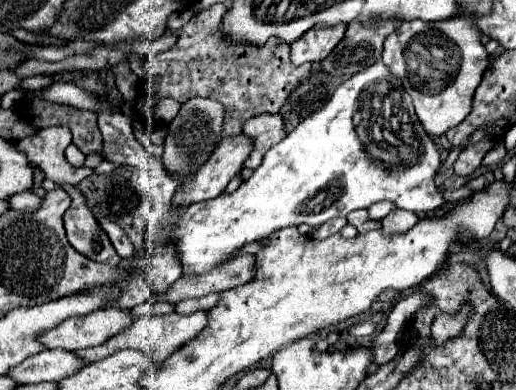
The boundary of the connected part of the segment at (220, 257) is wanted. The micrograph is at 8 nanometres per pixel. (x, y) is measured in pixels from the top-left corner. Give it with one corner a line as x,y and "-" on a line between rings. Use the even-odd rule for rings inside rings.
377,61
339,85
333,97
317,113
299,123
277,147
269,149
259,169
255,169
255,173
243,181
235,193
221,193
215,199
195,203
187,209
181,219
181,227
175,231
183,273
205,273
227,261
245,243
265,239
283,227
301,223
319,227
333,217
345,217
355,209
367,209
379,201
393,201
399,209
413,213
443,209
445,199
435,187
439,165
441,159
437,145
421,127
403,83
399,83
399,79
391,75
381,61
-
367,147
373,147
377,155
367,155

